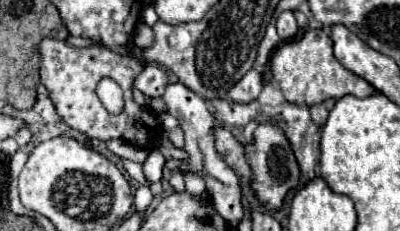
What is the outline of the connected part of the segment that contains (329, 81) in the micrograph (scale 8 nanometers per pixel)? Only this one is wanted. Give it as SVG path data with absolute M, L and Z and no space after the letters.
M308 29L296 41L282 43L270 61L272 69L272 85L276 85L286 101L296 105L316 105L326 99L340 99L344 95L354 97L370 97L376 89L356 73L348 71L332 53L332 39L322 29Z

